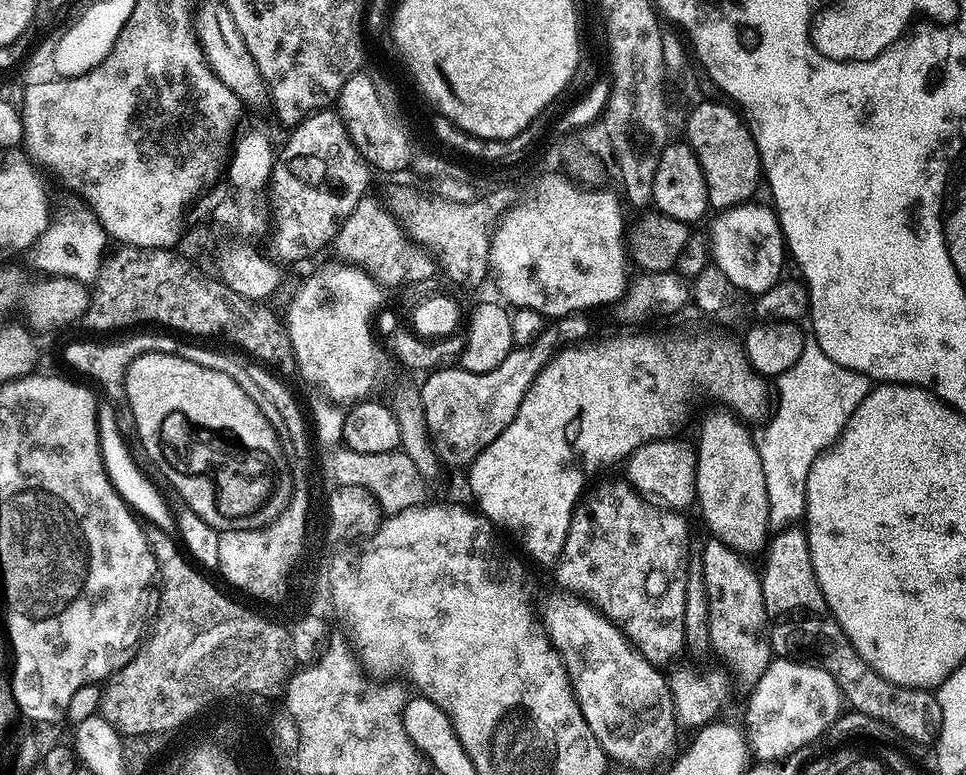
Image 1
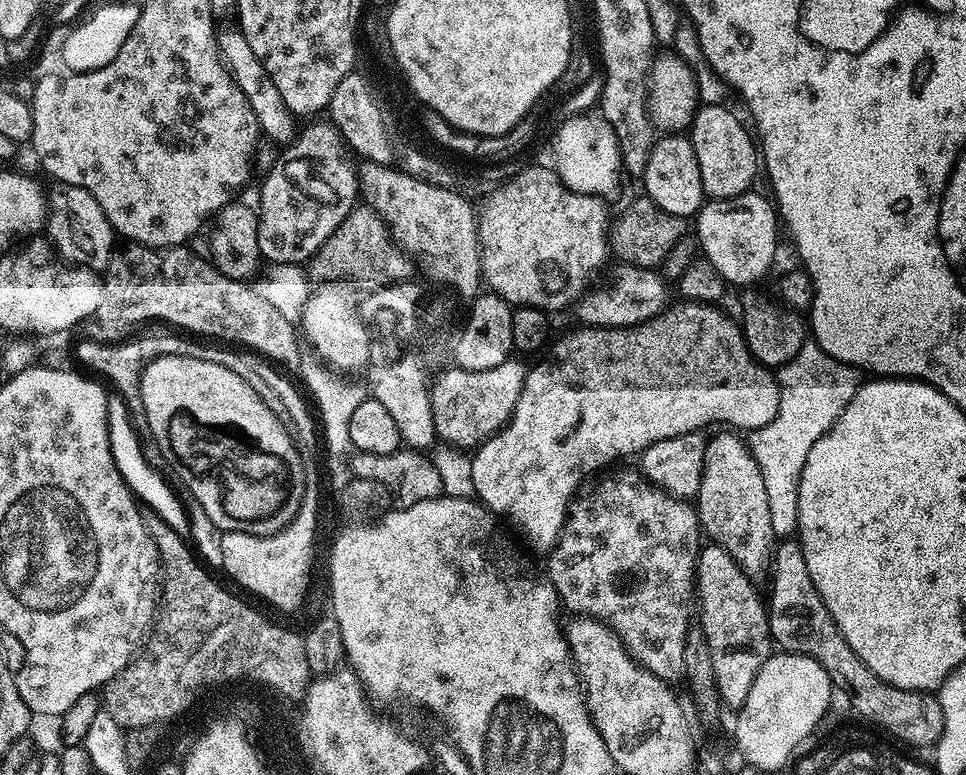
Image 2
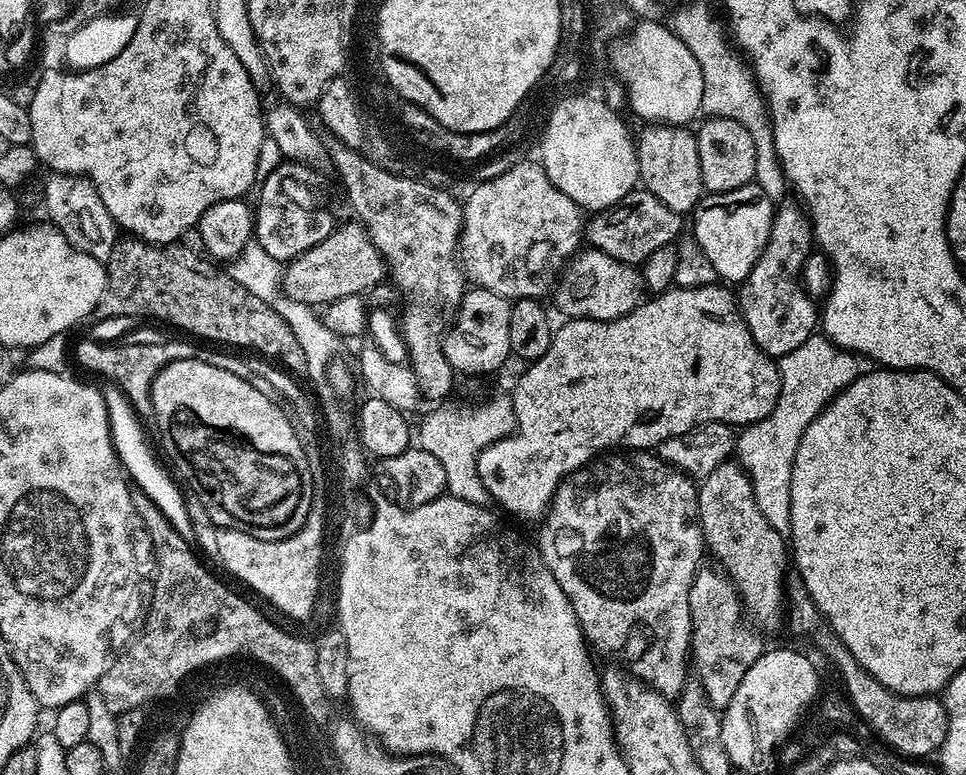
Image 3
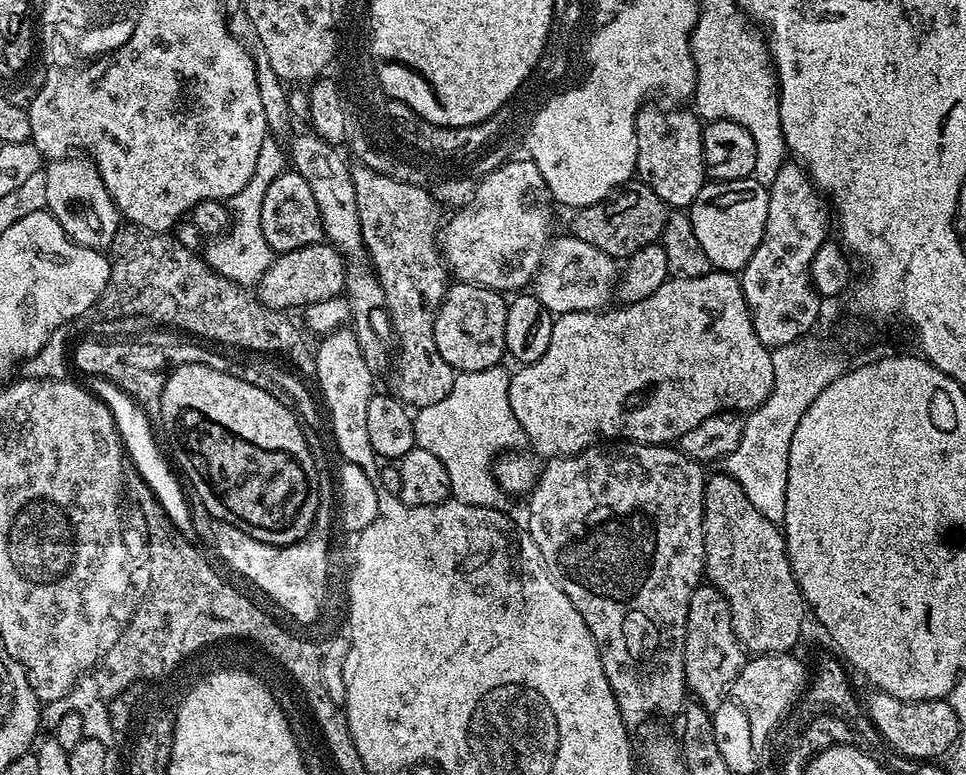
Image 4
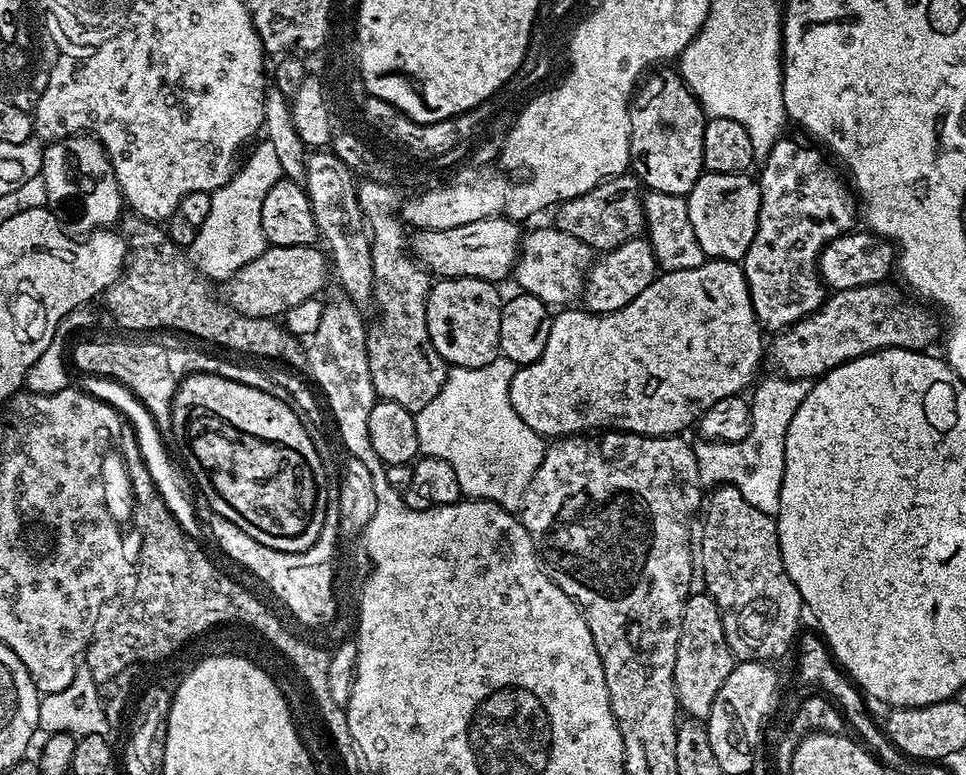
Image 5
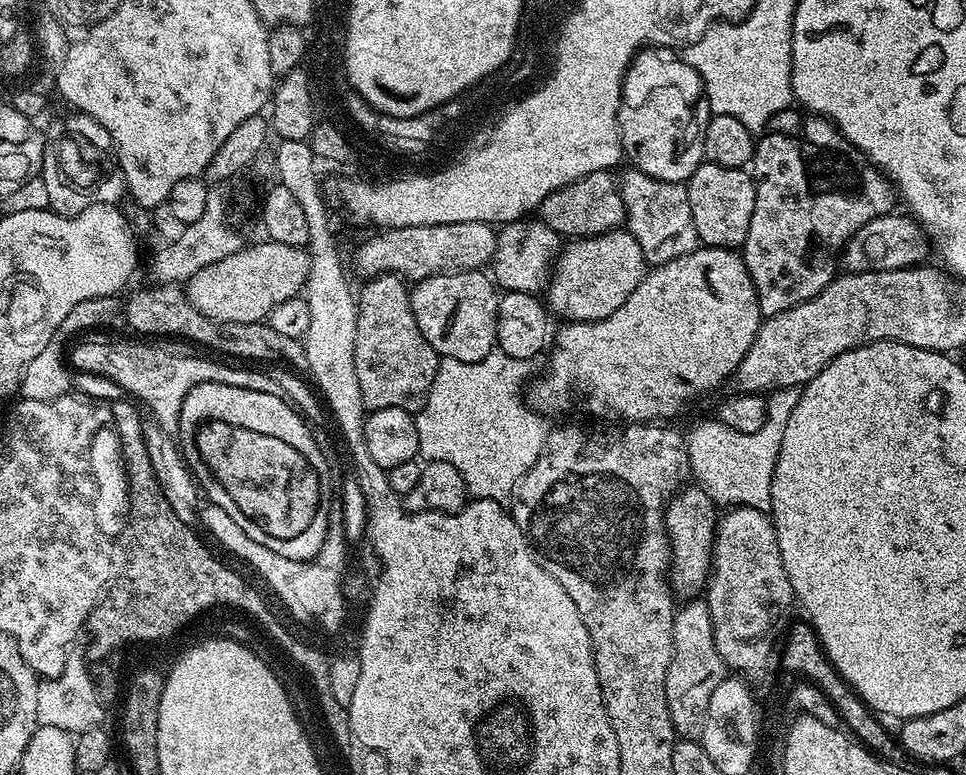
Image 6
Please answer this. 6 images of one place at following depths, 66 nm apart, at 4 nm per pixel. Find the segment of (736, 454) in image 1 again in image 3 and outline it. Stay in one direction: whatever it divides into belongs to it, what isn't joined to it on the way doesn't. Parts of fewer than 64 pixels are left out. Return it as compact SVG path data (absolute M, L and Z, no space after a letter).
M722 463L699 481L698 499L700 531L704 534L707 551L716 555L715 563L732 579L747 619L765 633L774 631L779 624L781 627L786 616L786 573L790 568L790 552L785 537L774 530L774 526L766 522L762 510L758 510L750 478L739 463Z

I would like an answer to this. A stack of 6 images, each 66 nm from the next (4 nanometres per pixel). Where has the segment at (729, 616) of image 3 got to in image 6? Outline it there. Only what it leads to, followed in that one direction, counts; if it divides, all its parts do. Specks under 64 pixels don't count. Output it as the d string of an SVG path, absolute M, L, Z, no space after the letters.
M700 598L687 601L674 618L672 631L672 657L666 670L666 706L670 710L670 722L677 737L699 740L706 730L706 710L710 710L710 694L718 682L726 679L726 665L714 644L714 626L707 603Z

